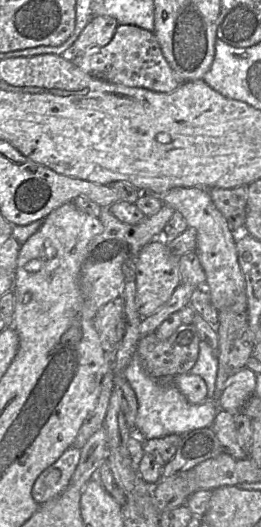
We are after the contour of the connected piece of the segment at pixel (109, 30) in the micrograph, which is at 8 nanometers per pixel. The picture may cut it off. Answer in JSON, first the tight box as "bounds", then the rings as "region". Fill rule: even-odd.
{"bounds":[63,16,117,61],"region":[[[95,16],[84,27],[73,45],[63,53],[63,57],[72,61],[75,56],[84,53],[91,47],[102,47],[113,37],[117,21],[110,16]]]}

